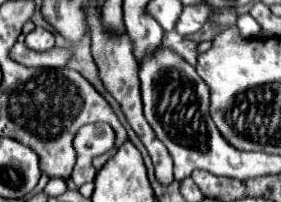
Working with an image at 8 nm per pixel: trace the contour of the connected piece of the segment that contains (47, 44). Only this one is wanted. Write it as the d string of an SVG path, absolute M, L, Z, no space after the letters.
M37 26L33 32L29 32L25 36L25 44L33 50L39 50L39 52L45 52L49 48L55 46L55 34L49 30L49 28L43 28L43 26Z

